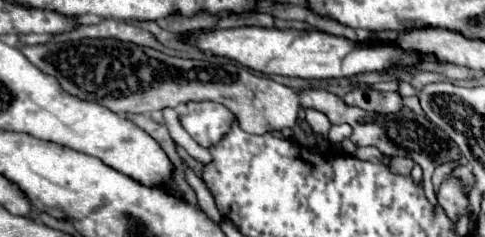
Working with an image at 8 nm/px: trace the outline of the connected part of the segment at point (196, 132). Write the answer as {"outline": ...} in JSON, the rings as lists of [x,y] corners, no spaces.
{"outline":[[[190,101],[186,103],[188,113],[180,117],[182,127],[202,147],[216,145],[236,121],[224,105],[214,101]]]}

